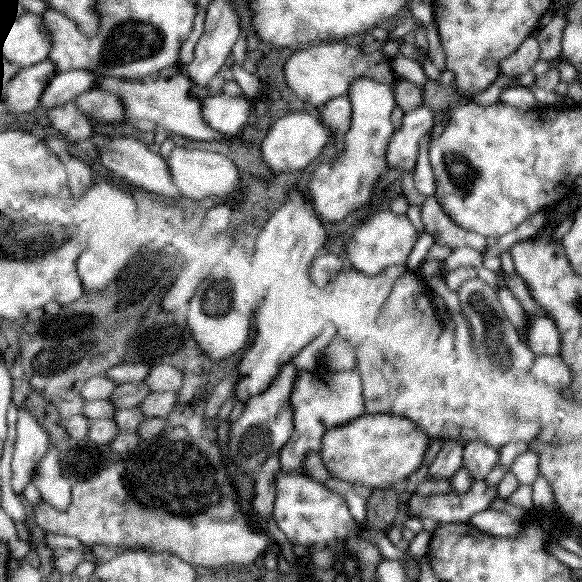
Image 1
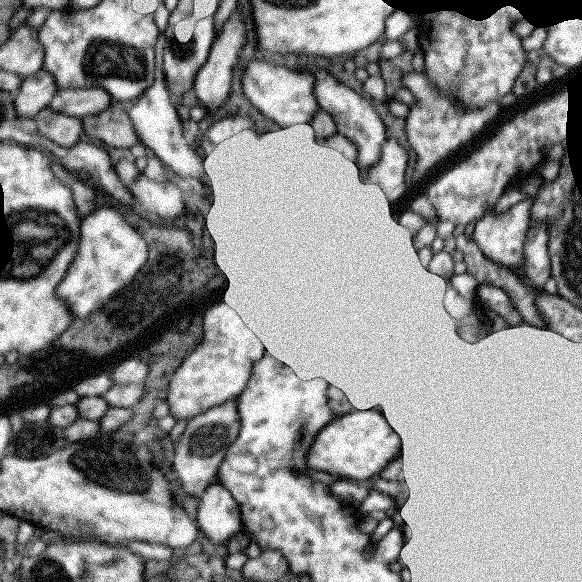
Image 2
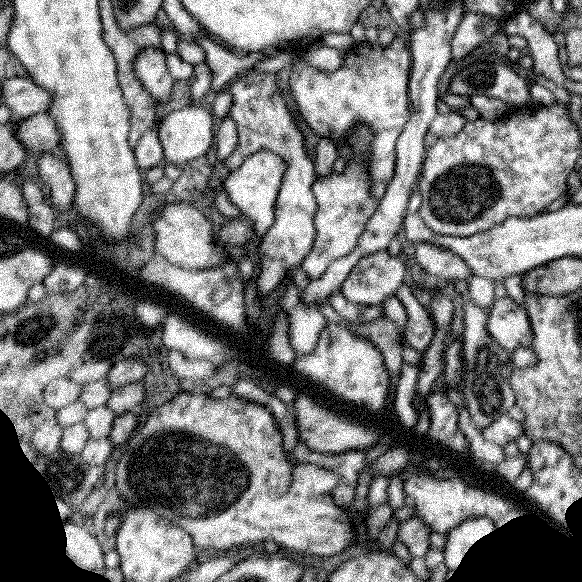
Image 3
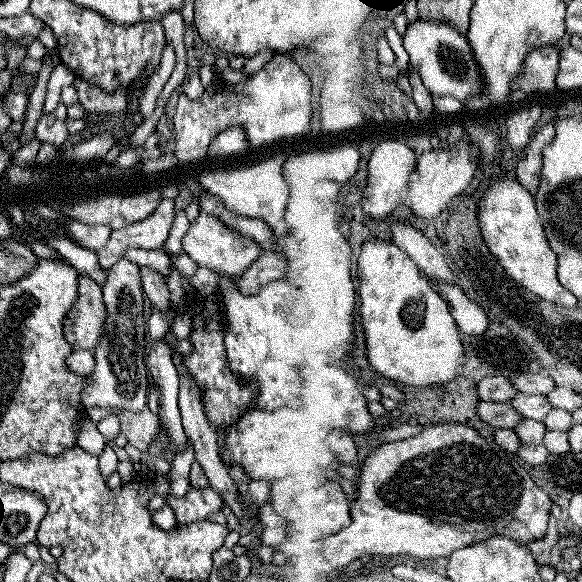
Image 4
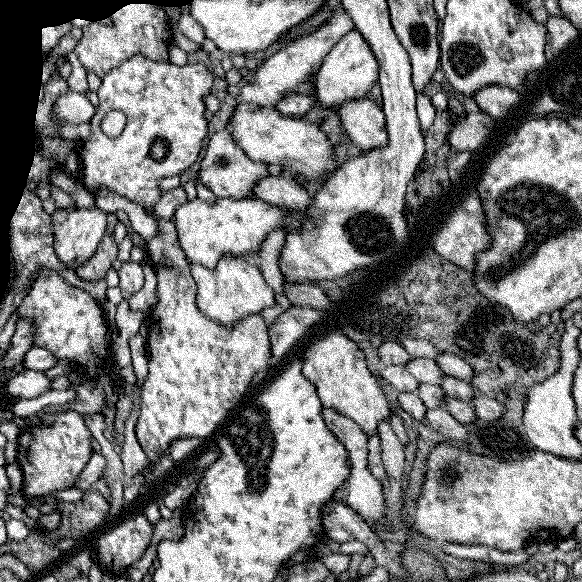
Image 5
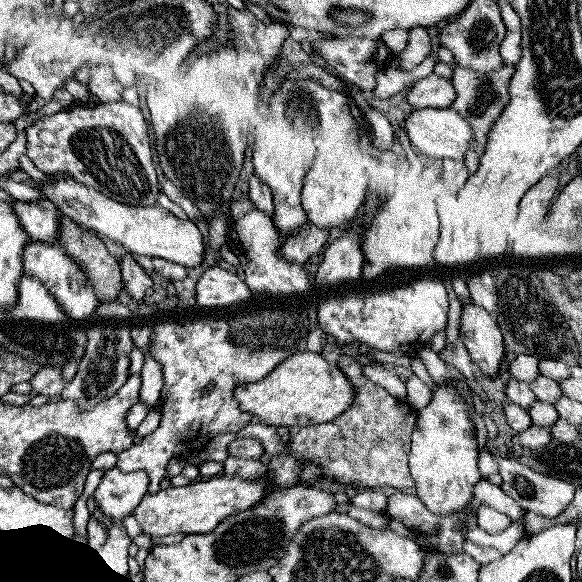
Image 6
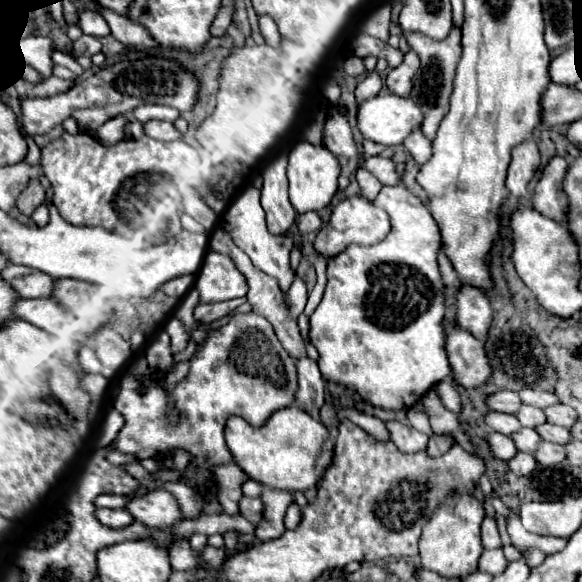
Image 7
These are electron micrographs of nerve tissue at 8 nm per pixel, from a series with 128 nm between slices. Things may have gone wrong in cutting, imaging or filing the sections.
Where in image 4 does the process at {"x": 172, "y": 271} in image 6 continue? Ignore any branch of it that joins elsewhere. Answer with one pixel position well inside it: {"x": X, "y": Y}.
{"x": 149, "y": 234}

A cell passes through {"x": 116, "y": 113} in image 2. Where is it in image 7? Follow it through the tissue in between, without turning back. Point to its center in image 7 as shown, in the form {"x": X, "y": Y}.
{"x": 560, "y": 104}

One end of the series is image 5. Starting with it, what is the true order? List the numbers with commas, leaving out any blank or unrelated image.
5, 2, 1, 4, 3, 7, 6

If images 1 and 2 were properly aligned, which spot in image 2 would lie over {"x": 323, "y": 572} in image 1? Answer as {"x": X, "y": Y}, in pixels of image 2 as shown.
{"x": 285, "y": 560}

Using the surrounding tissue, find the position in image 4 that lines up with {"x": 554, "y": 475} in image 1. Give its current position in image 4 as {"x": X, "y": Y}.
{"x": 90, "y": 467}

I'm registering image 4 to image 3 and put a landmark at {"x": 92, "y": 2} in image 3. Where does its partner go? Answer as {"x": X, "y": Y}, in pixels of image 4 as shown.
{"x": 477, "y": 0}

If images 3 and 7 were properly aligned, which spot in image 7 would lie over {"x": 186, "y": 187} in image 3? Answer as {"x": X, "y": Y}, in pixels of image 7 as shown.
{"x": 370, "y": 167}

